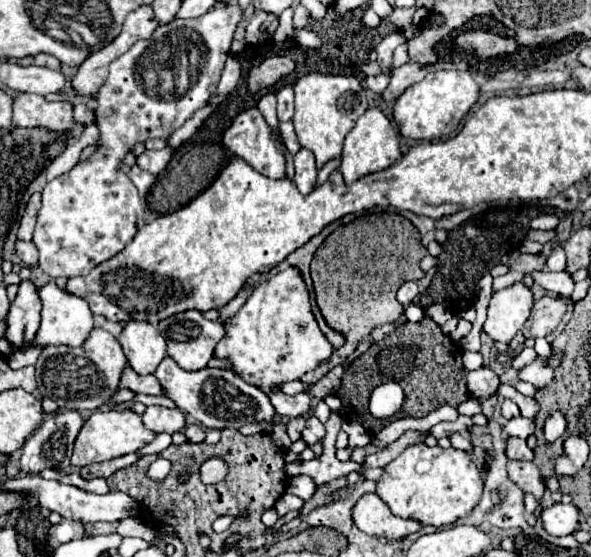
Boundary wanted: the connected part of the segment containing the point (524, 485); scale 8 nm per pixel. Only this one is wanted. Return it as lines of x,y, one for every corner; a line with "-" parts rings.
508,461
508,477
524,491
536,499
544,493
544,479
532,461

